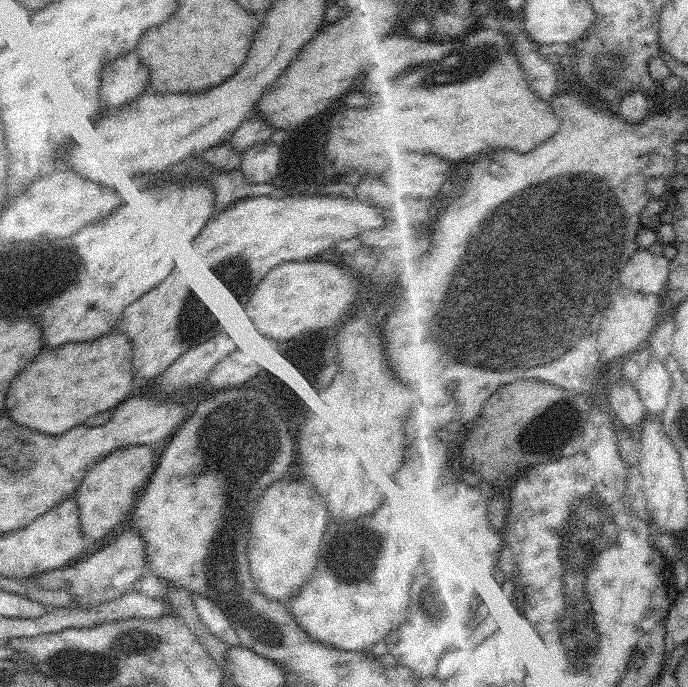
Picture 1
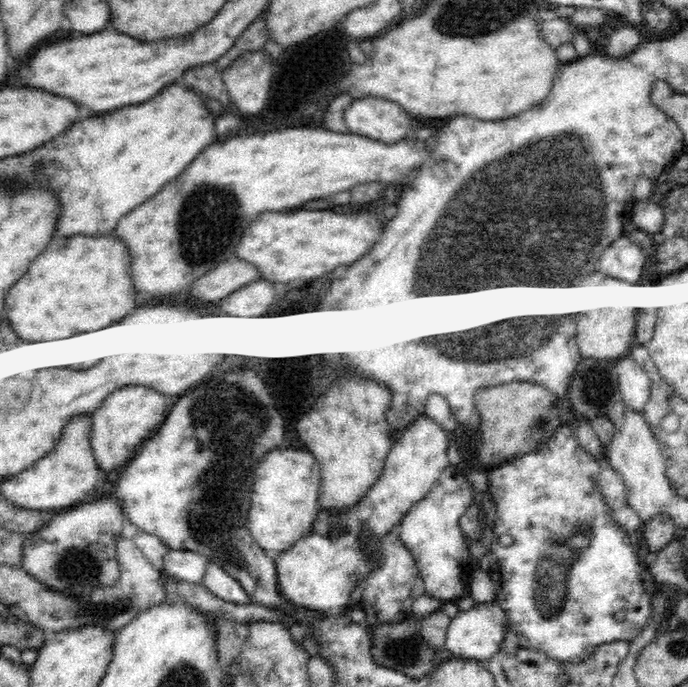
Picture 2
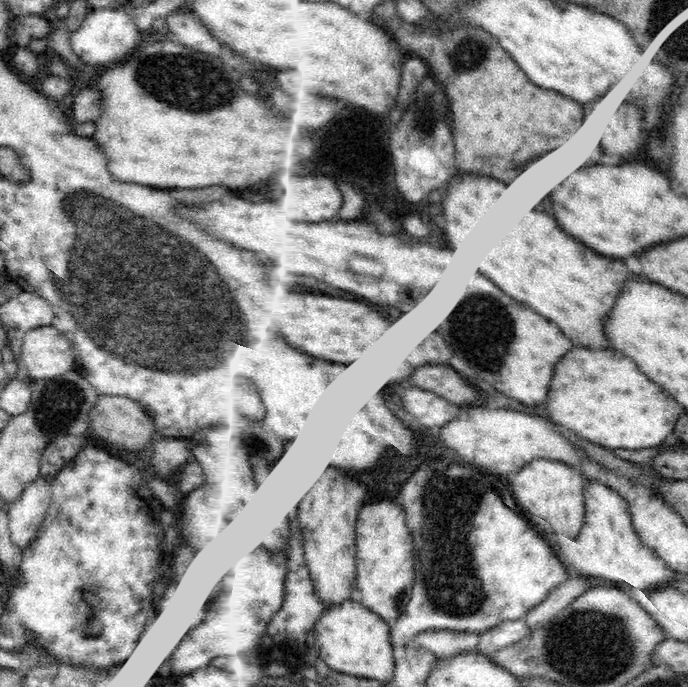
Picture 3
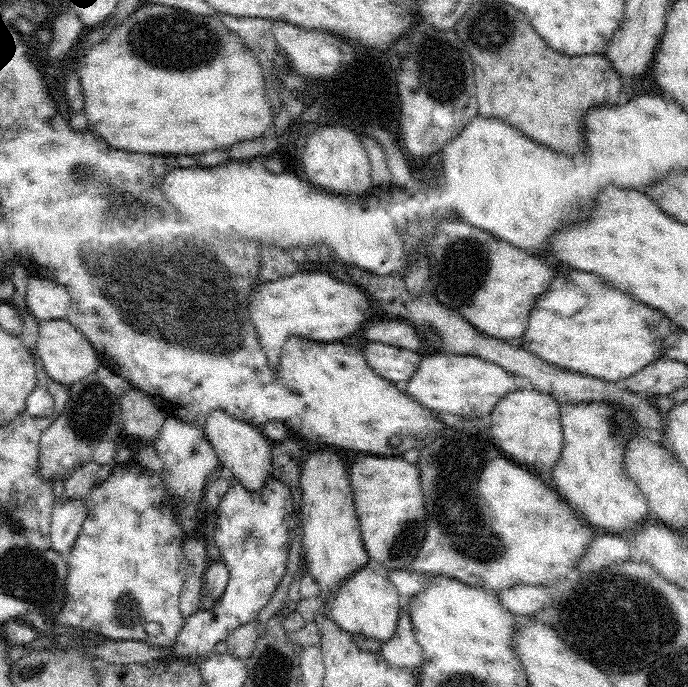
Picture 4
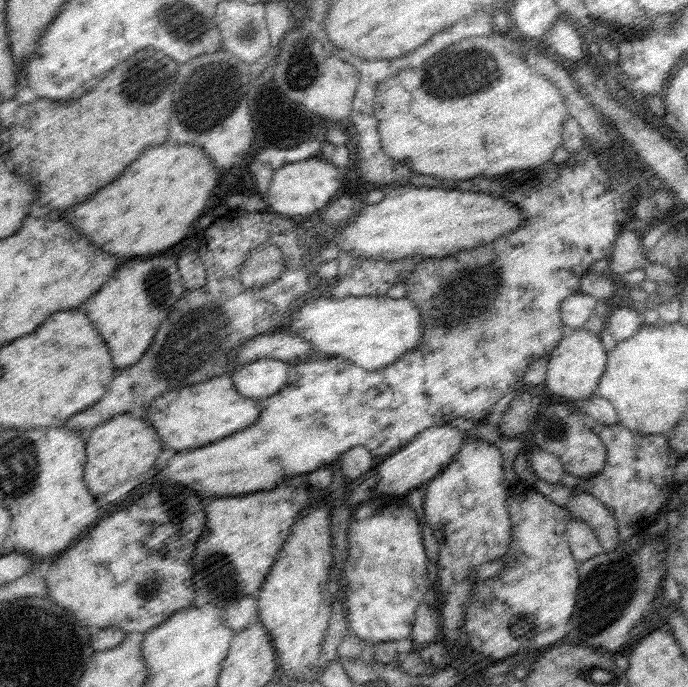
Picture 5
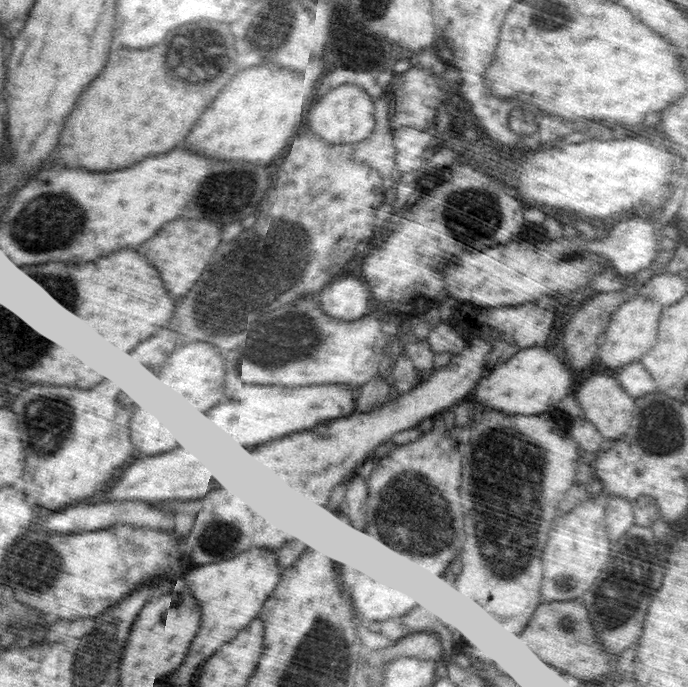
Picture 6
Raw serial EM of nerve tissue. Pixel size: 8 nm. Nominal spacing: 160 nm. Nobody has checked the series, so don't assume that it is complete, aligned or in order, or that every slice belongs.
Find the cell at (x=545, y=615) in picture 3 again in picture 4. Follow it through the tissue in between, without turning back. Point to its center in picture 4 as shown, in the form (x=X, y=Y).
(x=609, y=549)

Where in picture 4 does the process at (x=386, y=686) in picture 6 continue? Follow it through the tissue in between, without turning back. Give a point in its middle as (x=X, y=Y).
(x=225, y=675)

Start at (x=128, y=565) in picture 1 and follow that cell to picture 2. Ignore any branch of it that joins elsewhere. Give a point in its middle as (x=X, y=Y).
(x=76, y=553)

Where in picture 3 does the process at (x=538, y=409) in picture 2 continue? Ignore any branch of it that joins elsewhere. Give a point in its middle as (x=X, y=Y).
(x=116, y=419)

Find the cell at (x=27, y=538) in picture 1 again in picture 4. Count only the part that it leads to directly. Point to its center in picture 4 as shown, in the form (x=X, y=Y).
(x=590, y=475)

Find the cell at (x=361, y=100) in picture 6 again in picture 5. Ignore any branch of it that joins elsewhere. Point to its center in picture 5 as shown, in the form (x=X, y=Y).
(x=300, y=188)

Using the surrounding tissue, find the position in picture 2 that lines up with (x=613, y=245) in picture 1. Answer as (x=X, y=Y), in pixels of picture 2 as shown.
(x=592, y=230)

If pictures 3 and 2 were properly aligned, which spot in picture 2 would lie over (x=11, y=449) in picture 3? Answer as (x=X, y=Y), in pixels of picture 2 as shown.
(x=639, y=438)

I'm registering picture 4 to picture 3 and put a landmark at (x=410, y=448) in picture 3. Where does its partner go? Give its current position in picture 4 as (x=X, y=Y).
(x=389, y=403)

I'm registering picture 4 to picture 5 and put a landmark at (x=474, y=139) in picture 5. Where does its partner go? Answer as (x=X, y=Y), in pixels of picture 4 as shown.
(x=157, y=108)

